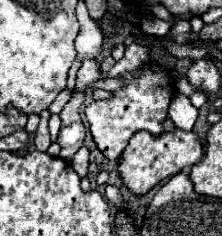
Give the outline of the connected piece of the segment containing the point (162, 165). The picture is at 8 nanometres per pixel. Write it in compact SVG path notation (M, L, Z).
M178 127L170 133L160 133L160 135L152 135L148 131L138 131L138 133L134 133L128 147L124 149L118 169L120 169L120 177L122 177L124 185L132 193L142 195L142 193L150 191L154 185L158 185L160 181L202 161L202 157L204 157L204 143L196 131L182 131Z

